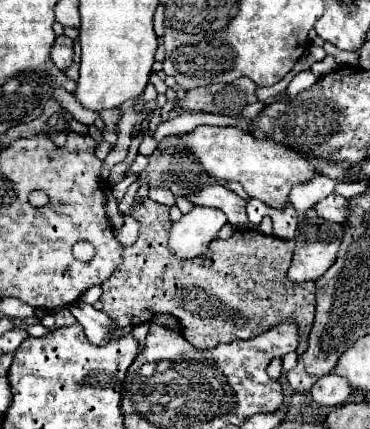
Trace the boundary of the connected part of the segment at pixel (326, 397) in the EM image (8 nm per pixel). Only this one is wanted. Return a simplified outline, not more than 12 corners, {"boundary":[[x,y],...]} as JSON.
{"boundary":[[327,373],[311,387],[323,407],[339,407],[353,393],[345,377]]}

